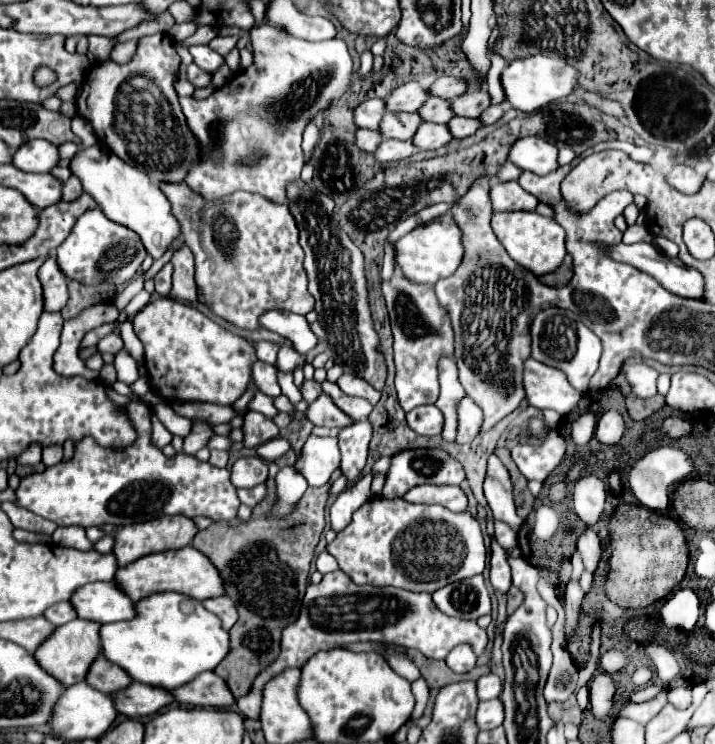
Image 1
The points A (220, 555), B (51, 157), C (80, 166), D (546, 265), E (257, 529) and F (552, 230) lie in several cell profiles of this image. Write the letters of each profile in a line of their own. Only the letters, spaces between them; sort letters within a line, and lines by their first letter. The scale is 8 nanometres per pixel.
A E
B
C
D F

